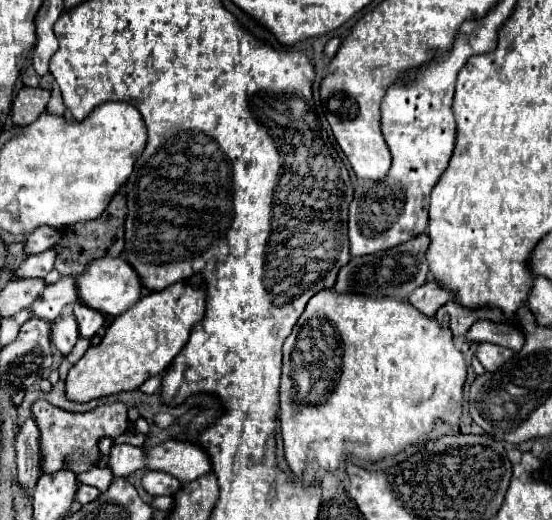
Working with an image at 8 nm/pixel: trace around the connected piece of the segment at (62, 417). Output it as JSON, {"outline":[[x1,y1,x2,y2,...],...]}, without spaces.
{"outline":[[44,399,34,401,30,409,40,431,40,461,42,461,44,473,54,473,60,469,72,469,74,473,80,473,80,471,92,469,94,461,98,459,98,439,100,437,114,439,122,435,128,423,124,403,118,403,118,401,100,405,90,413,68,413,50,405]]}

